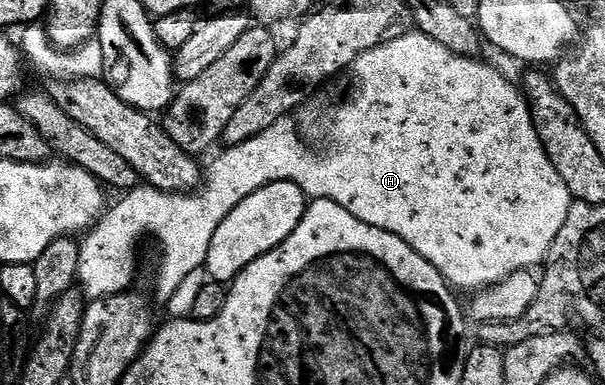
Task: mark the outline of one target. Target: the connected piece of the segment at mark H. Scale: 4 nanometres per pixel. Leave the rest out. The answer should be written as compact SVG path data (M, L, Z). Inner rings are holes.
M420 32L404 34L399 36L399 40L391 40L387 44L371 48L371 52L363 52L363 56L359 56L359 60L353 62L352 74L353 87L350 88L349 95L338 106L329 106L326 110L302 109L296 117L290 116L271 124L271 128L267 128L267 132L259 132L259 136L238 146L222 149L222 154L210 166L207 166L207 173L204 175L203 185L200 188L188 194L169 194L166 190L157 190L154 186L141 184L137 189L130 190L124 196L118 197L121 199L114 206L112 203L102 215L101 221L80 239L81 252L77 281L81 293L89 300L110 298L116 294L126 293L132 287L129 285L132 284L133 277L137 274L137 245L148 234L154 234L158 244L161 245L161 267L157 270L157 294L161 300L175 296L175 291L179 289L179 284L183 284L186 276L191 276L191 272L204 267L216 229L243 200L272 182L291 181L305 190L309 200L329 198L335 204L347 208L347 212L351 212L351 216L363 220L363 224L383 228L387 232L407 240L407 244L411 244L411 248L415 248L415 252L419 252L419 256L423 256L423 260L435 264L438 272L445 277L445 281L458 291L481 290L470 300L469 306L467 302L468 317L472 321L474 318L475 323L513 322L527 313L532 302L536 299L539 282L536 277L533 279L525 270L531 269L532 266L539 265L538 267L540 267L546 261L549 249L555 243L555 238L559 236L560 229L563 228L564 222L567 220L568 210L575 199L569 195L567 184L563 184L563 176L559 176L559 172L555 172L555 164L551 164L551 160L539 140L537 130L533 126L533 117L529 111L529 102L524 93L518 87L516 90L495 67L488 66L485 60L459 56L455 52L451 52L451 48L443 48L443 44L439 44L439 40L431 40L431 36Z

